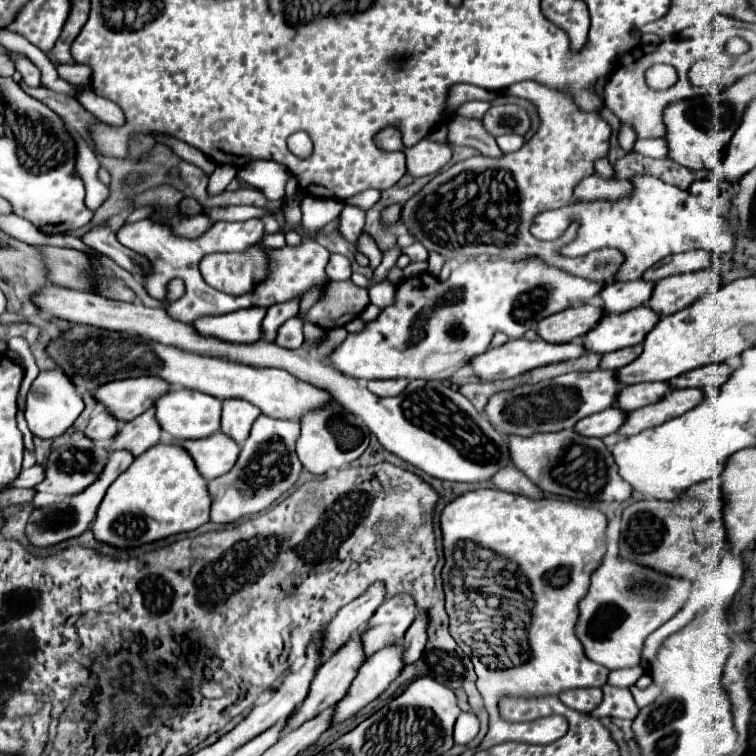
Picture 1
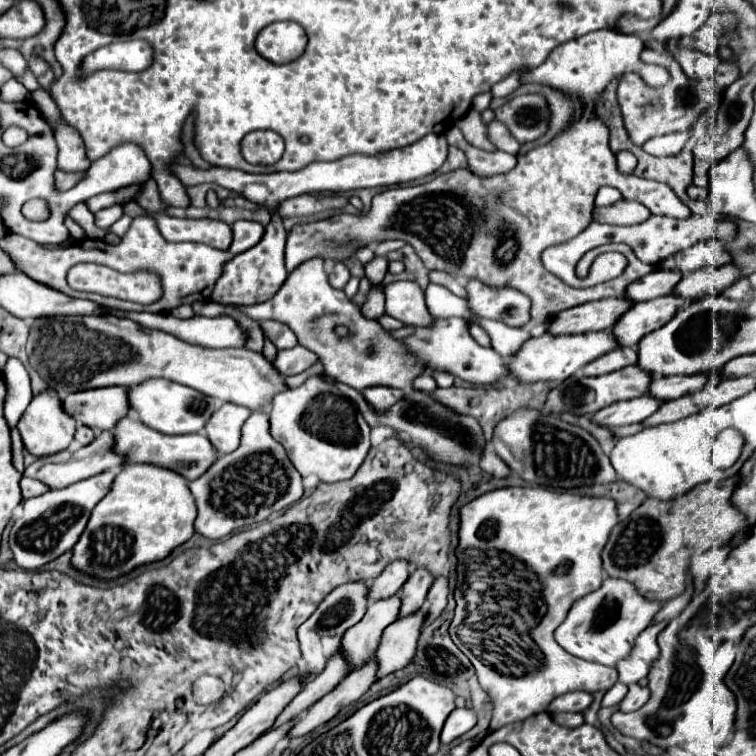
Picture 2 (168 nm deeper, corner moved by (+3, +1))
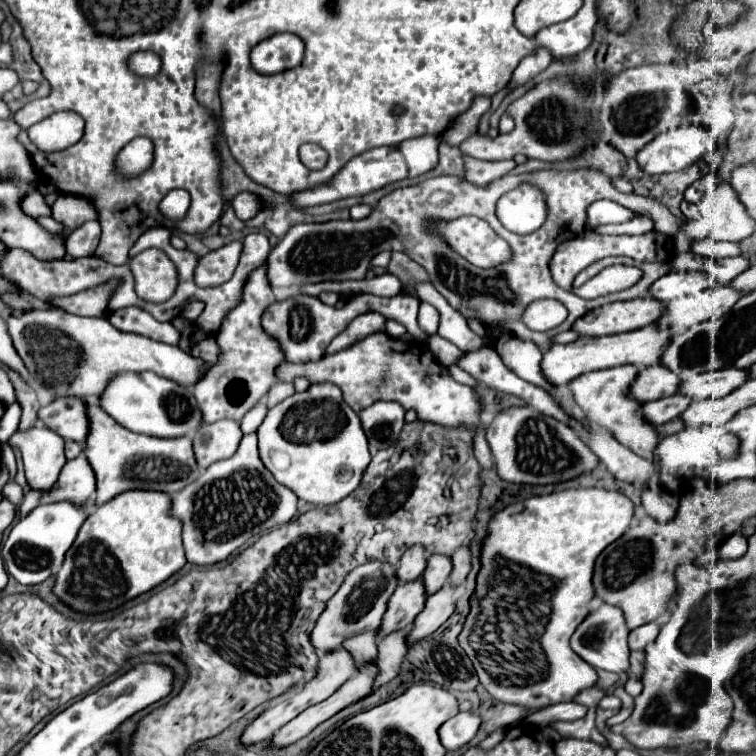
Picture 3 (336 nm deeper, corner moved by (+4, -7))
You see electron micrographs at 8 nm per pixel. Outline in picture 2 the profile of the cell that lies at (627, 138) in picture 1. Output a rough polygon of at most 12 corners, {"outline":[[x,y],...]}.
{"outline":[[632,152],[616,154],[616,164],[622,174],[632,174],[636,156]]}

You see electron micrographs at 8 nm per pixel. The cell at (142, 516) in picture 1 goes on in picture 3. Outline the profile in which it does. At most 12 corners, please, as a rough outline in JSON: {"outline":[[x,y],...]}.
{"outline":[[171,496],[97,506],[53,592],[101,614],[187,558]]}

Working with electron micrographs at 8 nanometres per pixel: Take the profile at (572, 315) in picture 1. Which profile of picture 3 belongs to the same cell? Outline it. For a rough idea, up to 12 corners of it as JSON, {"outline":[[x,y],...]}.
{"outline":[[653,298],[613,302],[587,312],[571,330],[609,336],[653,324]]}

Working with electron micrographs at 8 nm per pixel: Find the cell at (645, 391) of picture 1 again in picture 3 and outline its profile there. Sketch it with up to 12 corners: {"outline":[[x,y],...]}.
{"outline":[[745,370],[697,374],[679,386],[693,400],[723,398],[747,380]]}

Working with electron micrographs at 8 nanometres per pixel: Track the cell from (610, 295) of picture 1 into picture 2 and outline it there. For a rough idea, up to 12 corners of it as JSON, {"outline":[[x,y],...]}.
{"outline":[[656,270],[632,282],[634,302],[672,294],[680,270]]}

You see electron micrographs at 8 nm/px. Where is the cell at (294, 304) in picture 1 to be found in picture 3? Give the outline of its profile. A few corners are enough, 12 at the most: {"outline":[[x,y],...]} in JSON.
{"outline":[[257,404],[243,416],[241,430],[255,432],[267,414],[267,404]]}

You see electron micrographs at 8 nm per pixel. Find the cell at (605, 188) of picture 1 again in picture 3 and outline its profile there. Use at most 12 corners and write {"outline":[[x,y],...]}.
{"outline":[[635,216],[623,224],[595,228],[599,234],[645,234],[653,222]]}

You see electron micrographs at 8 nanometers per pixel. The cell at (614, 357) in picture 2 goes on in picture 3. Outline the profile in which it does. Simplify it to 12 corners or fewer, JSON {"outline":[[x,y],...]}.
{"outline":[[631,364],[587,372],[569,390],[593,424],[649,460],[659,442],[625,396]]}

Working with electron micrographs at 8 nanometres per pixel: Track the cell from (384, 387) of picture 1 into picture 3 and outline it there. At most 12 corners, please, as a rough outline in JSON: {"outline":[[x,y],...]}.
{"outline":[[375,402],[359,412],[369,446],[393,446],[405,424],[399,402]]}

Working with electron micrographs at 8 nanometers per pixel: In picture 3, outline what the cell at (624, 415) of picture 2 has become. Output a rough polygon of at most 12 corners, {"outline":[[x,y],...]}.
{"outline":[[673,394],[645,402],[639,414],[653,426],[677,418],[689,406]]}

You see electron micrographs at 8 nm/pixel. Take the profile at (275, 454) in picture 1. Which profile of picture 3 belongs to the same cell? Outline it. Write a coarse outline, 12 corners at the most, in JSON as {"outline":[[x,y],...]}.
{"outline":[[257,432],[173,494],[187,560],[225,560],[289,522]]}

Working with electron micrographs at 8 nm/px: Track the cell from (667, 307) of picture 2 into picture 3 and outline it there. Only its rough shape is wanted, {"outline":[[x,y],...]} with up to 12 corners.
{"outline":[[729,286],[663,304],[655,324],[679,332],[721,318],[741,298]]}

